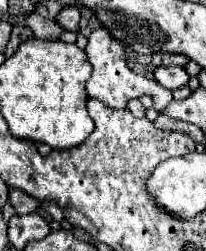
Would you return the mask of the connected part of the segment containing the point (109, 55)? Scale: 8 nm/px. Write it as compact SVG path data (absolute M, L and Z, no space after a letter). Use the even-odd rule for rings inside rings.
M99 27L89 35L89 43L85 47L85 53L87 53L89 63L93 65L93 75L87 81L87 93L89 93L89 97L95 97L95 99L103 101L107 107L127 109L129 99L135 99L135 97L141 97L141 95L153 95L153 97L156 97L154 108L157 111L163 111L173 101L171 91L167 91L165 87L157 85L155 81L151 81L143 75L133 73L127 67L127 49L125 49L125 45L121 41L113 39L111 33L105 27Z

